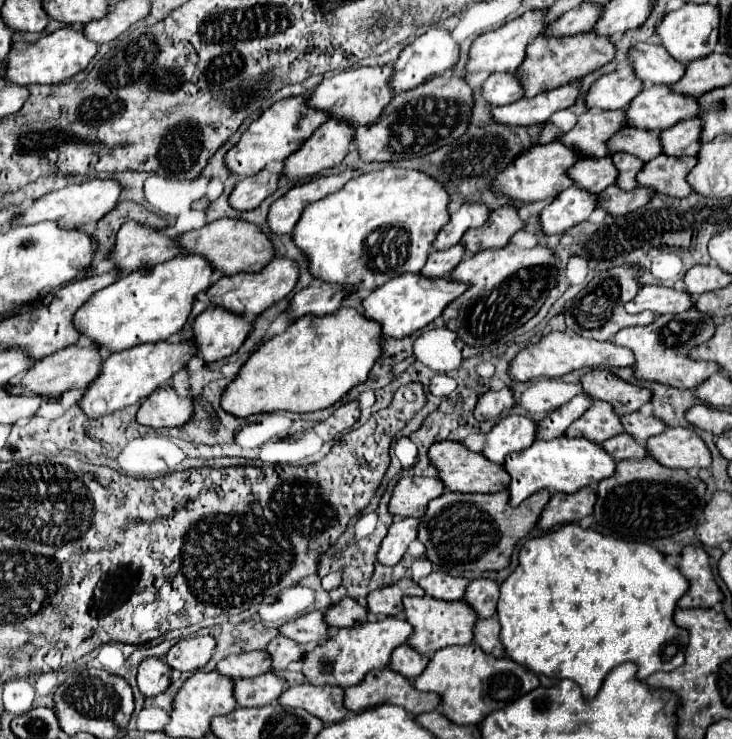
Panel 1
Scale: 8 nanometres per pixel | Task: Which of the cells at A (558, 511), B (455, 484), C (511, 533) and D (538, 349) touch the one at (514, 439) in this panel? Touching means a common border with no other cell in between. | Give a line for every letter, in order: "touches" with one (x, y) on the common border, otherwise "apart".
A: apart
B: touches (489, 459)
C: apart
D: apart

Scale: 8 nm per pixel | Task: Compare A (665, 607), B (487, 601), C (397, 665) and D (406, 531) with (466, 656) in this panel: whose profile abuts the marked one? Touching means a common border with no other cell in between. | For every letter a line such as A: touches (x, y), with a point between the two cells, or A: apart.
A: touches (521, 665)
B: apart
C: touches (423, 669)
D: apart

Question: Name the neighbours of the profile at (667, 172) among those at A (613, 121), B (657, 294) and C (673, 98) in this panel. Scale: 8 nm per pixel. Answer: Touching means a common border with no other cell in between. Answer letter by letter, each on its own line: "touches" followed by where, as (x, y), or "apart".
A: apart
B: apart
C: apart

